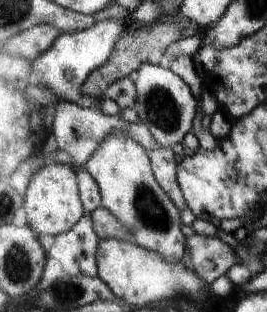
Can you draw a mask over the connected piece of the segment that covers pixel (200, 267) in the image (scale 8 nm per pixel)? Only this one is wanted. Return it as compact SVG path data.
M195 232L186 237L186 248L192 255L195 273L205 283L213 283L235 263L235 251L228 238L212 238Z

